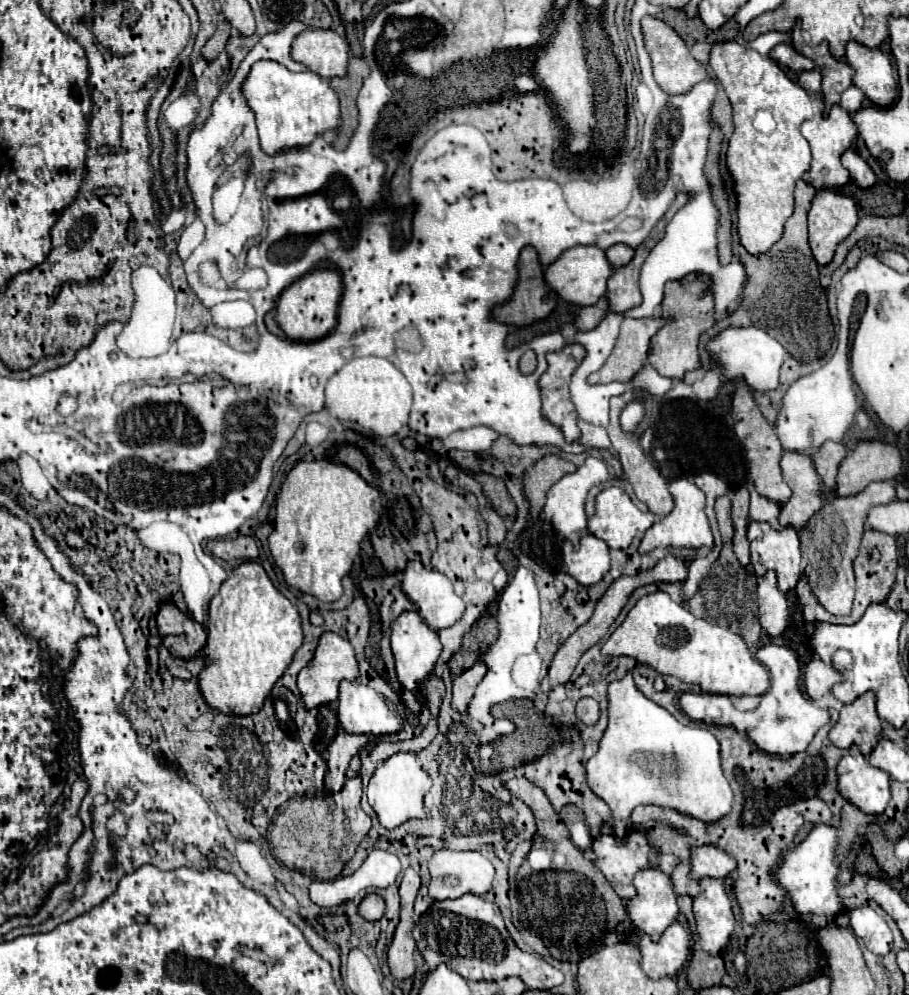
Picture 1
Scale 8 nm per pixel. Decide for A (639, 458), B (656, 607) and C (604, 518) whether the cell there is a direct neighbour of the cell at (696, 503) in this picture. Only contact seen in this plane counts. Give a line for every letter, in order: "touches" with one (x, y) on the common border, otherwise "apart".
A: touches (673, 500)
B: apart
C: touches (649, 527)

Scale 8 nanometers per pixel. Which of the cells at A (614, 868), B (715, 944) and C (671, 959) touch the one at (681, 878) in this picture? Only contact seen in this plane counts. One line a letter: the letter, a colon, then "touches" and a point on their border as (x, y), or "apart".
A: apart
B: touches (700, 887)
C: apart

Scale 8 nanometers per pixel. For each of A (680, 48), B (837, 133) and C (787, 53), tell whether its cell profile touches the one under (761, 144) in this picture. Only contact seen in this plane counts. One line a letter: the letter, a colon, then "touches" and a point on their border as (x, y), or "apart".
A: touches (708, 71)
B: touches (808, 143)
C: touches (776, 61)

